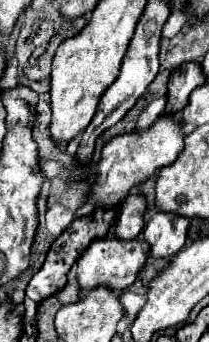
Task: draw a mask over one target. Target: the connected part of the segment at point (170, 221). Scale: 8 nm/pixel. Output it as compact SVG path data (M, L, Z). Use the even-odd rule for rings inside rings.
M157 212L145 224L143 230L143 240L149 244L149 256L153 258L175 256L187 240L187 228L189 228L187 218Z

